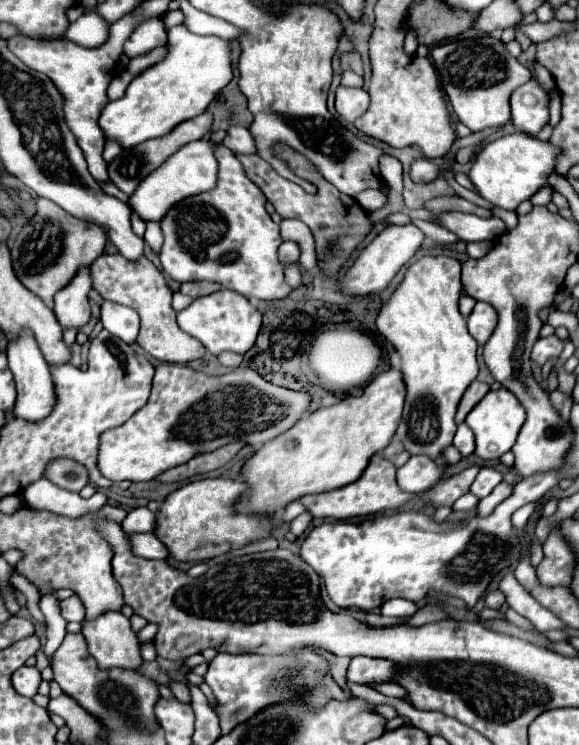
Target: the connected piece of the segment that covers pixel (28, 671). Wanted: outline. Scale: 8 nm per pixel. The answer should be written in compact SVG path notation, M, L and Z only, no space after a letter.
M23 665L13 673L13 687L23 697L33 697L37 693L39 683L41 683L41 673L35 667Z

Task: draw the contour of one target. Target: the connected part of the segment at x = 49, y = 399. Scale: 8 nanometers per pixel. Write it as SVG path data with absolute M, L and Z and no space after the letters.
M23 337L19 345L9 343L7 357L9 357L9 369L15 375L15 385L17 385L17 403L13 415L29 423L43 421L55 407L55 387L47 361L43 361L43 355L39 353L39 349L35 349L35 341L31 341L31 337Z

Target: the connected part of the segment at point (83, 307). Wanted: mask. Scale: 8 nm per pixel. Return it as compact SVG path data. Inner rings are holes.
M81 267L75 273L75 277L69 281L69 285L65 285L63 289L57 291L53 311L63 329L67 329L67 327L81 329L89 321L91 311L89 311L87 293L91 291L91 287L93 287L91 269Z

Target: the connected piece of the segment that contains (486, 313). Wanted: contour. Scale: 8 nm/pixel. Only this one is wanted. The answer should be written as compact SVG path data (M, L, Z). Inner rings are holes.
M477 303L467 319L469 333L479 345L485 345L497 327L497 311L489 303Z

